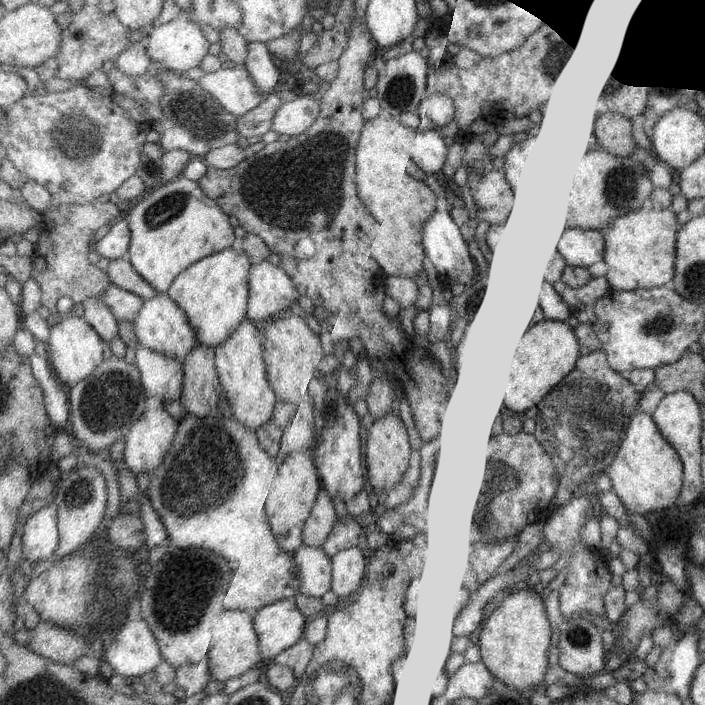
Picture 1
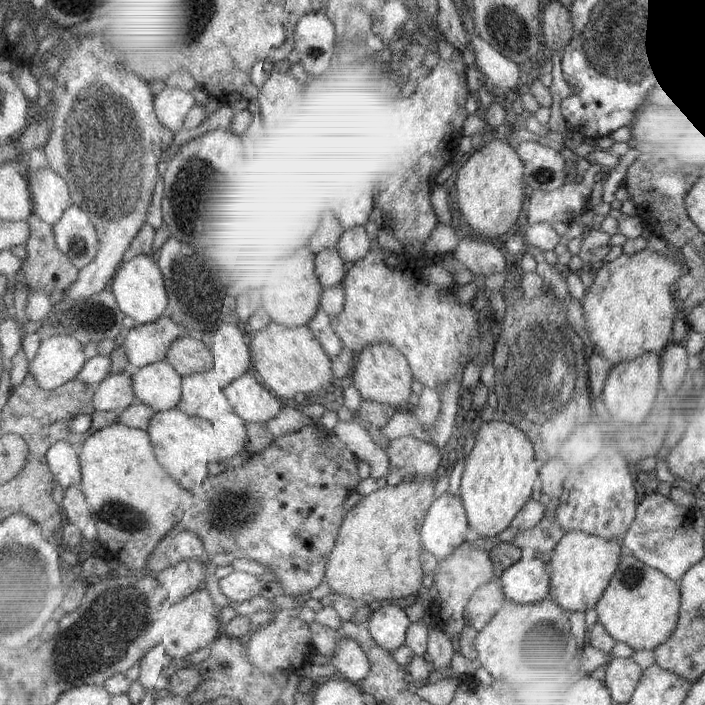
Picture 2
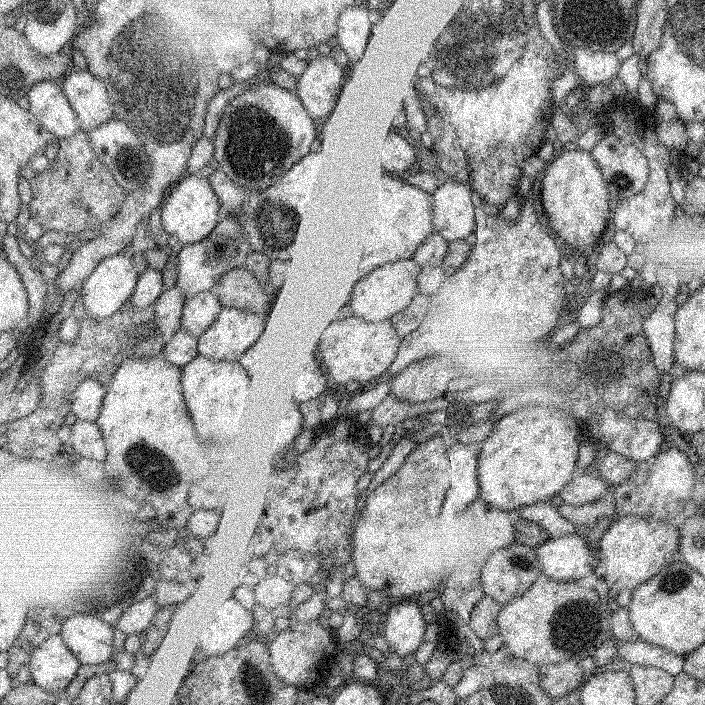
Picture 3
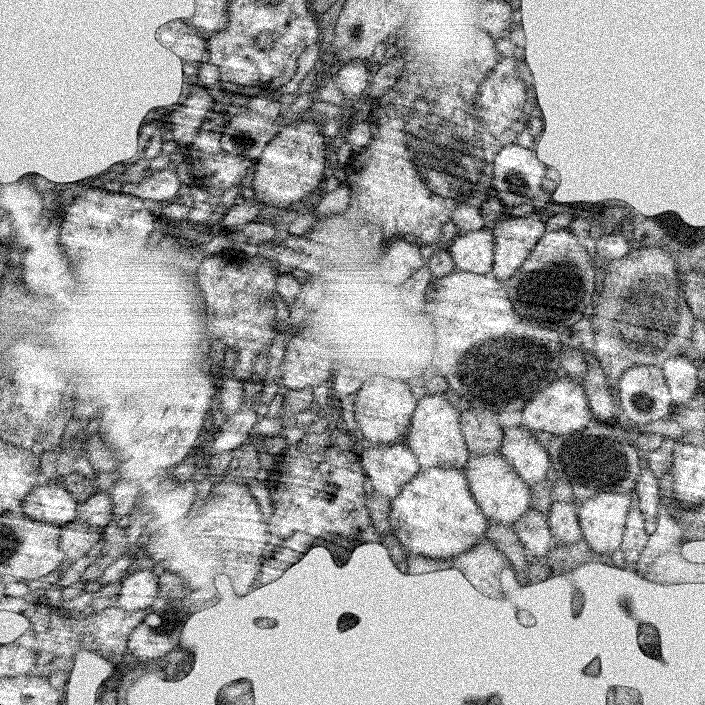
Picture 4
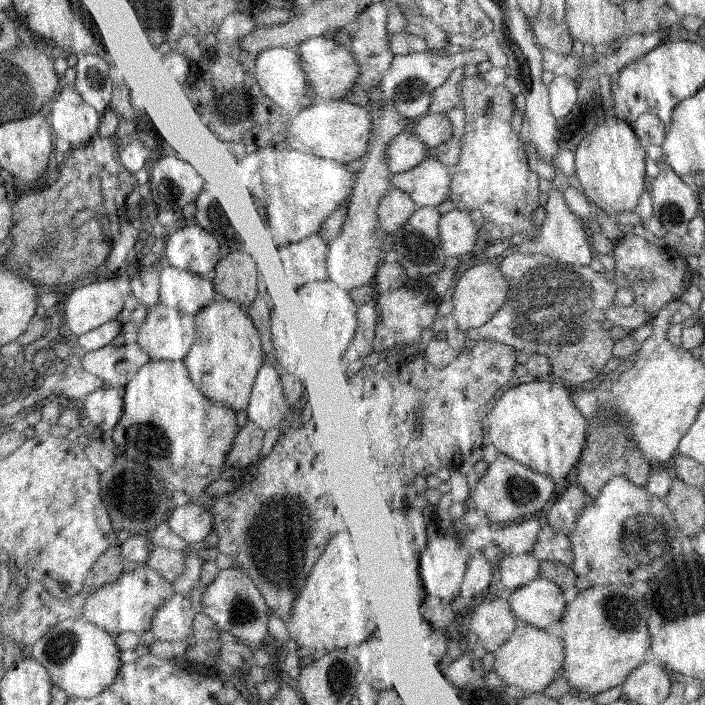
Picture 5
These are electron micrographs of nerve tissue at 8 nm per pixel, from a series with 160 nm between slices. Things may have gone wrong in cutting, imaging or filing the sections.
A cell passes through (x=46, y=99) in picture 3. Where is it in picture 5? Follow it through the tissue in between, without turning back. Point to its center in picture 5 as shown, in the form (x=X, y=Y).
(x=75, y=119)

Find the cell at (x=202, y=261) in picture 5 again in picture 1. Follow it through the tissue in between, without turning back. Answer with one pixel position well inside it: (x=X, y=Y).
(x=147, y=445)

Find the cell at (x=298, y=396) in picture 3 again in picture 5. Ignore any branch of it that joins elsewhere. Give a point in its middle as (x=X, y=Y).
(x=269, y=403)

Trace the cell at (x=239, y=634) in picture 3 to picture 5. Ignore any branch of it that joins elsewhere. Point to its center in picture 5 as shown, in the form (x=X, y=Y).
(x=130, y=604)

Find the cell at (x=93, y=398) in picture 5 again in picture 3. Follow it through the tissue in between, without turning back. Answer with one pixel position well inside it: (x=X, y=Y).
(x=90, y=397)

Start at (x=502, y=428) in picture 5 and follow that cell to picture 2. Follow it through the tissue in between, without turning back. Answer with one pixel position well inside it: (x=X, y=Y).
(x=500, y=475)

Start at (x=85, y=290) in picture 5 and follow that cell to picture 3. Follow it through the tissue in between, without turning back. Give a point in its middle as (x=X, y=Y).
(x=112, y=285)

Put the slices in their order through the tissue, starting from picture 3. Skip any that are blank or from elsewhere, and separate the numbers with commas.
3, 2, 4, 1, 5

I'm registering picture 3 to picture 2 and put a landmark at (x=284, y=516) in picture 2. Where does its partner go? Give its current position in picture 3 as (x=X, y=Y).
(x=306, y=507)

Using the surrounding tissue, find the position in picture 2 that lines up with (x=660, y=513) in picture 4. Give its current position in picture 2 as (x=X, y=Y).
(x=3, y=336)

